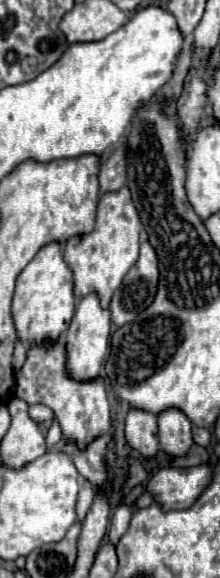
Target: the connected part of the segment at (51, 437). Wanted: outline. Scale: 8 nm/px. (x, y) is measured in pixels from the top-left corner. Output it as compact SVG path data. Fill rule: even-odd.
M53 421L51 427L49 427L49 433L47 433L47 439L45 439L47 441L47 451L51 451L61 441L61 437L63 437L61 435L61 427L59 427L57 421Z

